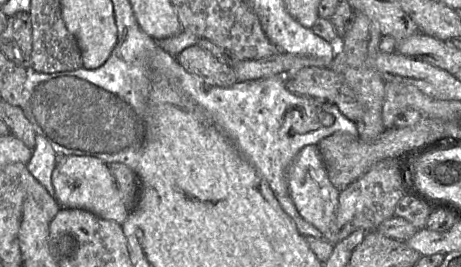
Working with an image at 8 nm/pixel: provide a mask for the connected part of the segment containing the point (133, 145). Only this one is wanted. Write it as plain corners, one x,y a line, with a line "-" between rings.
118,22
118,41
108,60
97,69
84,67
58,73
38,73
29,69
22,95
20,108
30,121
35,134
44,138
55,153
67,156
92,156
106,164
124,163
133,170
143,154
146,142
146,122
149,95
156,76
166,76
169,86
179,90
203,109
234,143
239,153
252,164
267,181
282,209
291,217
303,236
322,238
322,233
299,214
288,190
287,171
302,148
317,145
323,138
334,133
345,133
359,137
357,124
347,118
335,103
320,102
314,97
289,92
285,87
285,77
274,75
249,82
238,82
232,87
207,84
201,77
186,71
174,57
155,45
138,23
124,23
120,29

